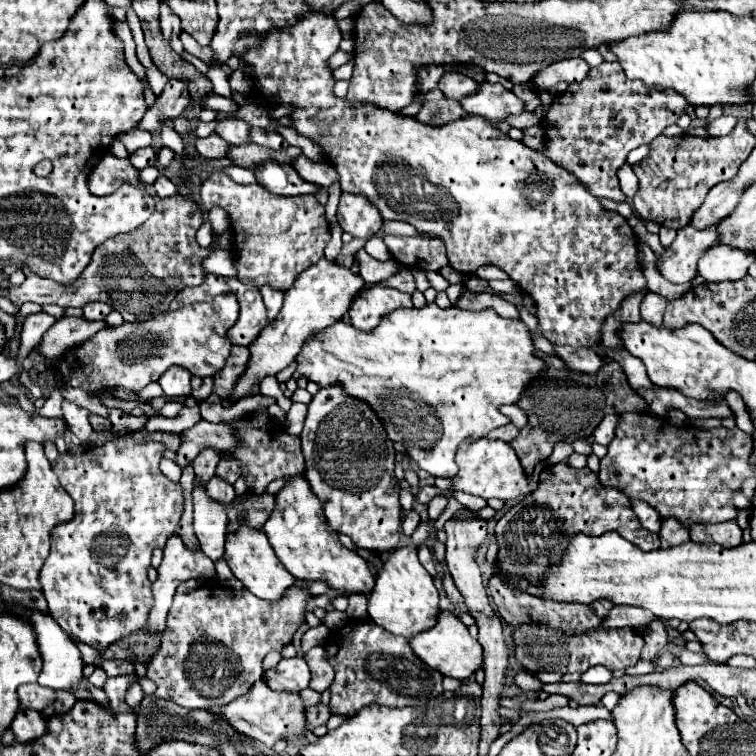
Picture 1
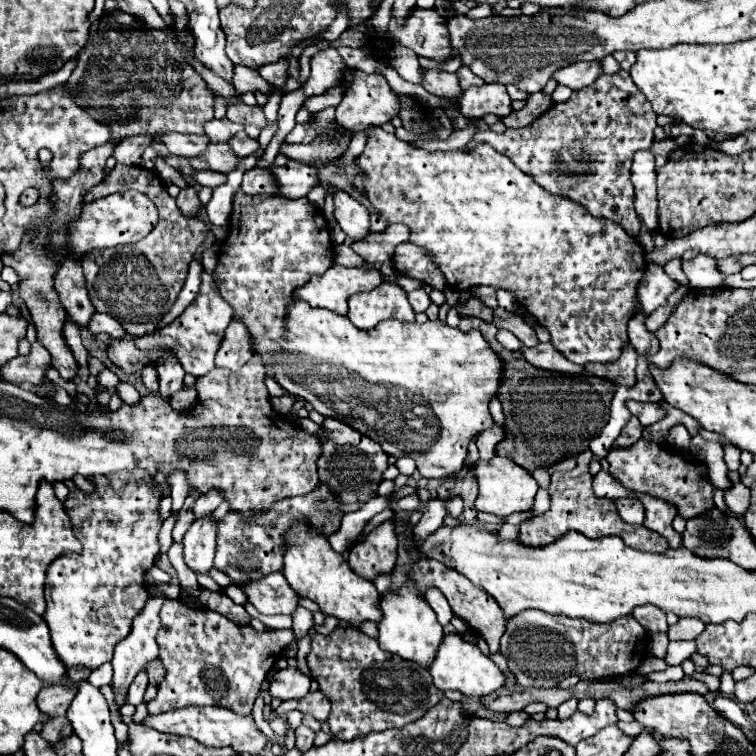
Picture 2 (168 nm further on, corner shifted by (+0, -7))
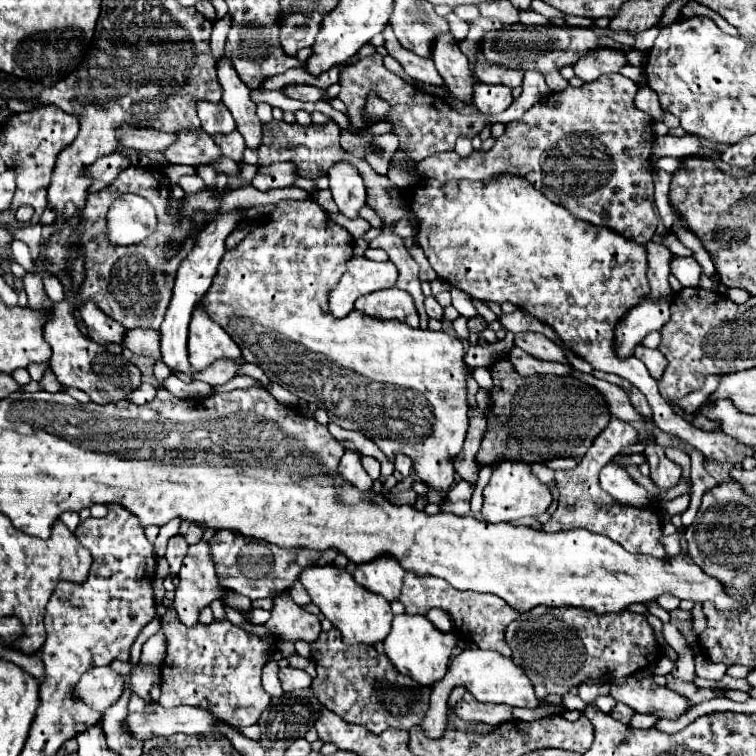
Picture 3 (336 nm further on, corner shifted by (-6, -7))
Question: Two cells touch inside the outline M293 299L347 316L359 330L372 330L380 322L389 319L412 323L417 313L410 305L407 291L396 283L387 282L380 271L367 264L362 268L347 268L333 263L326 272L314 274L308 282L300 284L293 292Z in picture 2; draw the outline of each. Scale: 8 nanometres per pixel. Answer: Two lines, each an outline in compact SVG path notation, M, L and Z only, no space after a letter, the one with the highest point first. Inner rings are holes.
M334 264L322 274L314 274L308 282L300 284L293 292L295 301L307 302L309 306L331 310L336 314L347 316L347 302L350 297L359 293L366 293L374 290L384 282L384 277L380 271L372 265L365 267L350 268Z
M387 280L370 292L350 297L347 307L347 318L359 330L372 330L380 322L389 319L412 323L417 313L410 305L407 291Z

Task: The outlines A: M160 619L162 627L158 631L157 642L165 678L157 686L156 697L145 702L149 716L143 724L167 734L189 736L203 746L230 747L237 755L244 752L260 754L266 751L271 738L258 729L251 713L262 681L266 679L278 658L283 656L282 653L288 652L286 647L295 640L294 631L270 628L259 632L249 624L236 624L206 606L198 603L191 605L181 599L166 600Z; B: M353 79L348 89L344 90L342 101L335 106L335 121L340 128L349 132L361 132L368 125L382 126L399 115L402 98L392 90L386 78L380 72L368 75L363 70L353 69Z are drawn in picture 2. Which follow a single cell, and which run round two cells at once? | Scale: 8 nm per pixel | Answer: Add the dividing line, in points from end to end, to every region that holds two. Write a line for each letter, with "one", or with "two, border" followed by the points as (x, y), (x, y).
A: two, border (250, 714), (242, 715), (222, 705), (187, 705), (156, 715), (149, 715)
B: one

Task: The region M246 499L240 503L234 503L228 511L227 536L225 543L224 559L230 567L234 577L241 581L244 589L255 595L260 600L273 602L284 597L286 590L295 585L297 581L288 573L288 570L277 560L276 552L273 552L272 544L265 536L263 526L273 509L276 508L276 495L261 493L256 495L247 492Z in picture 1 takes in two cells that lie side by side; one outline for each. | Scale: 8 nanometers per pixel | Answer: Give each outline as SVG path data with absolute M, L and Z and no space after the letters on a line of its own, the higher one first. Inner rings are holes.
M252 492L247 493L244 501L234 503L232 509L228 511L227 533L236 533L241 525L263 530L265 522L272 516L273 509L276 508L275 494L264 492L256 495Z
M241 525L236 533L227 533L223 557L234 577L241 581L244 589L248 589L249 593L263 601L280 600L284 597L286 590L295 585L297 581L288 573L284 564L277 560L276 552L273 552L272 544L269 544L269 539L263 530Z

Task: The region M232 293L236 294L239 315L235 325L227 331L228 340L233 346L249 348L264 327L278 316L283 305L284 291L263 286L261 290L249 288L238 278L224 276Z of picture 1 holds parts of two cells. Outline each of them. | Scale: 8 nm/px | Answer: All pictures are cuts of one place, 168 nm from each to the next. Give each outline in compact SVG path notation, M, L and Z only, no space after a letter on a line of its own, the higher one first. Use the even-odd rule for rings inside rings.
M224 276L224 280L232 293L236 294L237 304L239 304L236 324L227 331L228 340L233 346L249 348L267 326L268 310L263 303L261 290L249 288L235 277Z
M263 286L261 288L261 295L263 303L266 306L267 312L267 324L273 321L278 316L278 313L283 305L284 291L277 291L270 289L270 287Z

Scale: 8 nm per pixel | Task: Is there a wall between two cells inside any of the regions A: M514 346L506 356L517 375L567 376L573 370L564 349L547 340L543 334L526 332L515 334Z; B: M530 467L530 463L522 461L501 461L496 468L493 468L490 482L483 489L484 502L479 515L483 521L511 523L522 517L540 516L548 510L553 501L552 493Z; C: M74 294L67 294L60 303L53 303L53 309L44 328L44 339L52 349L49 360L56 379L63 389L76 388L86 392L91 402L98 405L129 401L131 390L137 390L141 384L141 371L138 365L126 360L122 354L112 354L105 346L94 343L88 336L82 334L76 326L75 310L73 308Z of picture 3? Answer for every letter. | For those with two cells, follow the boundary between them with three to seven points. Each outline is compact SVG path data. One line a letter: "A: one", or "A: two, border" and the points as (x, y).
A: two, border (514, 345), (537, 359), (567, 363), (569, 365)
B: one
C: one

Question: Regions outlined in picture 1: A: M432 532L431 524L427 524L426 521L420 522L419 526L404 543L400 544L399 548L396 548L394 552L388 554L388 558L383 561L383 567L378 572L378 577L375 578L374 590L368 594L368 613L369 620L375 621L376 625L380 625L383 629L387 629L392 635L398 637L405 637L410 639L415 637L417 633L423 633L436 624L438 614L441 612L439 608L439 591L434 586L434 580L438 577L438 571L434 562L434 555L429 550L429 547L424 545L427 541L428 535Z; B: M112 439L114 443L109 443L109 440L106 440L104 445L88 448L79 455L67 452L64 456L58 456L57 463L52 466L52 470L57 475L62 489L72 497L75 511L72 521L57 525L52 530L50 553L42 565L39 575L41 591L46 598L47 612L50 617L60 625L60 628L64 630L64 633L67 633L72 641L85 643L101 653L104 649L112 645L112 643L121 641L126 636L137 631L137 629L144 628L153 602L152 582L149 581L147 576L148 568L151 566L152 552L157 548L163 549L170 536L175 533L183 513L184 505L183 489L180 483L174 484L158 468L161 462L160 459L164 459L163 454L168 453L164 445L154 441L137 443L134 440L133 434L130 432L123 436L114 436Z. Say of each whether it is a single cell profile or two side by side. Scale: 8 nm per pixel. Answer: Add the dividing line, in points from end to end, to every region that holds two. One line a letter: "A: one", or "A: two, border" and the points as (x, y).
A: two, border (423, 545), (418, 548), (417, 556), (420, 564), (433, 578)
B: one

